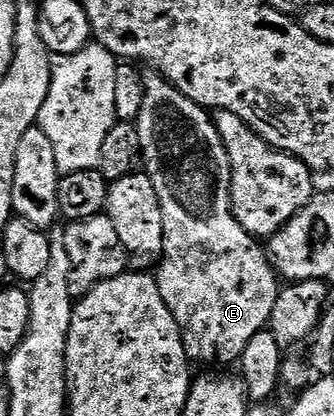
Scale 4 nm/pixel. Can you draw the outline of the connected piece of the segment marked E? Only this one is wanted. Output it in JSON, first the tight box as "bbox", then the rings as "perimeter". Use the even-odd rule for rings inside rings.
{"bbox":[135,76,279,365],"perimeter":[[[152,76],[144,78],[143,107],[139,107],[135,124],[139,131],[143,172],[151,179],[163,211],[163,251],[155,269],[159,295],[163,295],[163,303],[167,303],[175,323],[181,328],[190,362],[206,361],[213,365],[218,361],[229,365],[233,361],[234,364],[240,362],[241,353],[253,336],[268,326],[279,292],[279,278],[262,242],[243,231],[233,215],[227,147],[215,139],[217,129],[209,127],[212,118],[201,117],[205,106],[180,93],[164,77]]]}

